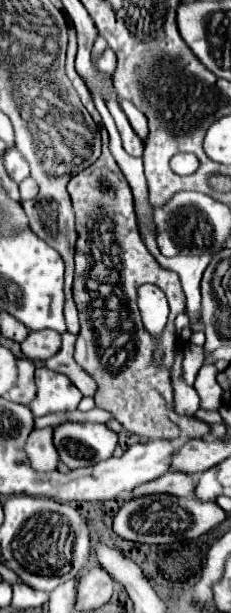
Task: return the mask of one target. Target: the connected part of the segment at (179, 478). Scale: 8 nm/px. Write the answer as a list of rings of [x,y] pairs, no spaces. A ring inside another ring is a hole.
[[[169,472],[163,478],[155,478],[153,482],[145,482],[145,486],[137,486],[129,498],[139,498],[145,494],[171,494],[171,496],[191,496],[195,480],[189,474]]]

